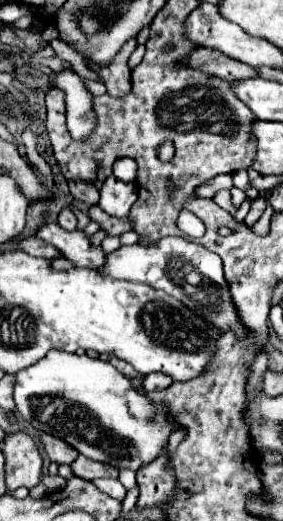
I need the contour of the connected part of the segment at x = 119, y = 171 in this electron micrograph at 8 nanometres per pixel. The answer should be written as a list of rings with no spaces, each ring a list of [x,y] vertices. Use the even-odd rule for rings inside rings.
[[[118,158],[118,162],[114,162],[114,176],[122,182],[136,182],[136,162],[132,158]]]

